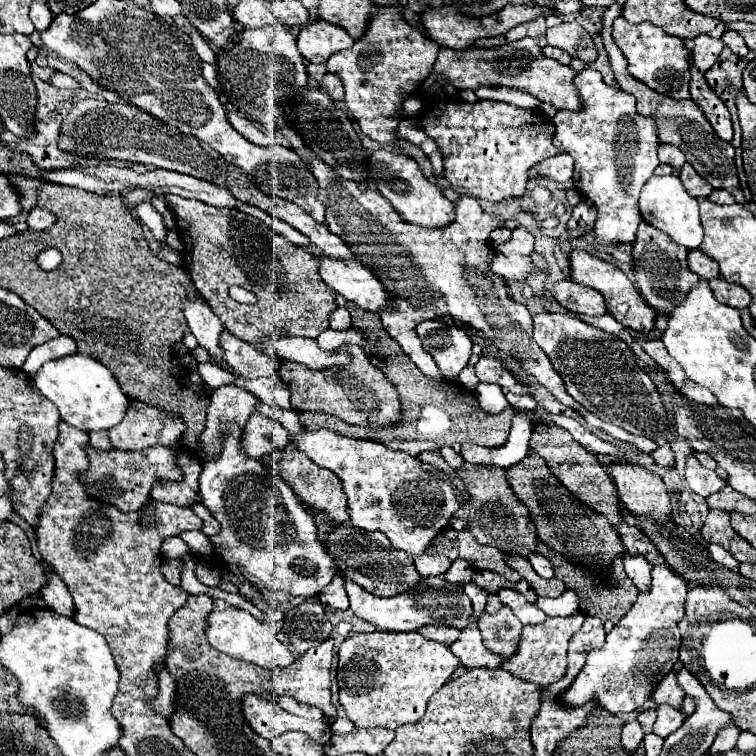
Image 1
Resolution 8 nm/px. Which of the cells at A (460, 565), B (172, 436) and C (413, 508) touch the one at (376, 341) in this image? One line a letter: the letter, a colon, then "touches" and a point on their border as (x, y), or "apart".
A: apart
B: apart
C: touches (360, 438)

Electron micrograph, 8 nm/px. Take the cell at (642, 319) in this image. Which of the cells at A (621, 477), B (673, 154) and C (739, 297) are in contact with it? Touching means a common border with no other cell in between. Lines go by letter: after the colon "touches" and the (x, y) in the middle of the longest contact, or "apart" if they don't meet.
A: apart
B: apart
C: apart

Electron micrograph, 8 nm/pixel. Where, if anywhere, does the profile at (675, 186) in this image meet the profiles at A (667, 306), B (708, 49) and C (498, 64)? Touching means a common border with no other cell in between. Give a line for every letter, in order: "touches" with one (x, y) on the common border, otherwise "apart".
A: touches (667, 234)
B: apart
C: apart

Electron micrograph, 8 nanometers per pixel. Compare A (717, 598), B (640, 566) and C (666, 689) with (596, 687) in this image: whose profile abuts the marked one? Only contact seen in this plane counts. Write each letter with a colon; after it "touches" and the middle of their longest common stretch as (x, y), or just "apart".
A: touches (685, 602)
B: touches (650, 579)
C: touches (658, 680)

